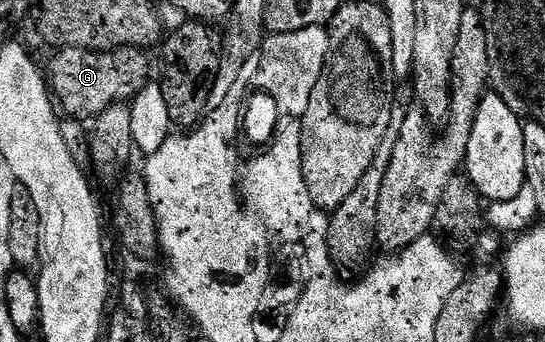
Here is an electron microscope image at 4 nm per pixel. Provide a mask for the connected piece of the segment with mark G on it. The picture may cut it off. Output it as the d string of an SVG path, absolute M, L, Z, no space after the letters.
M62 48L56 55L53 65L47 68L51 92L73 118L96 118L111 106L132 102L151 83L148 55L139 48L113 48L109 52Z

